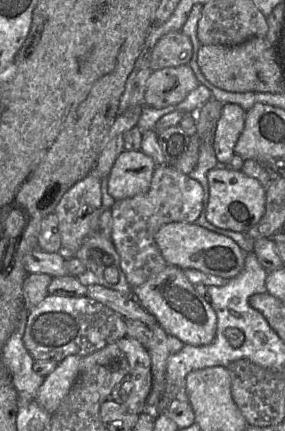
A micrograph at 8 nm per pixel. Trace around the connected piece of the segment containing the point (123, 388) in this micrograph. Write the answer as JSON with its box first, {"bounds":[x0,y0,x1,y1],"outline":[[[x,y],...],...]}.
{"bounds":[110,335,152,415],"outline":[[[127,335],[116,343],[128,359],[129,371],[115,385],[110,398],[140,415],[146,411],[146,400],[152,388],[151,355],[139,341]]]}

